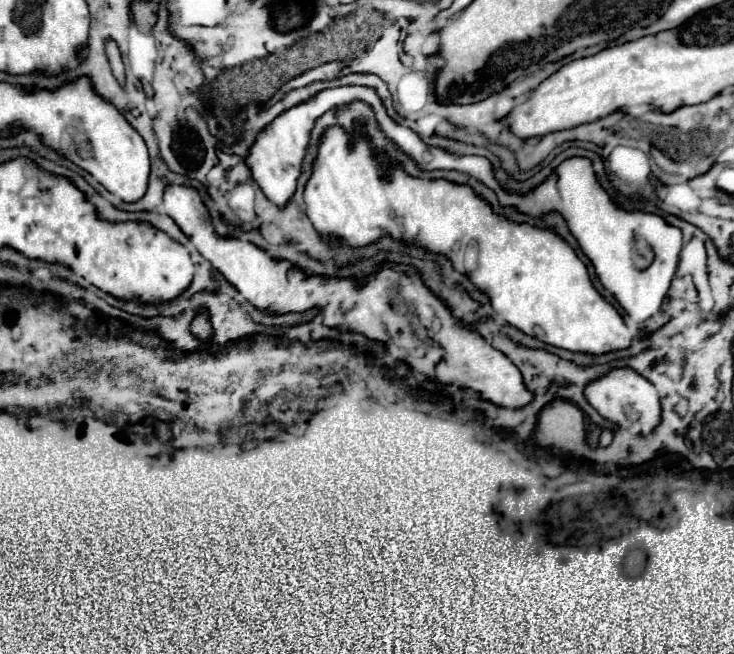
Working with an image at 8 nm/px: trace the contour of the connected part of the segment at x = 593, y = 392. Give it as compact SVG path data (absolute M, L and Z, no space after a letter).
M615 369L585 387L585 397L607 421L627 431L653 431L661 421L661 403L657 389L633 369Z

